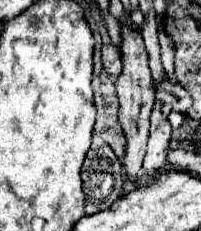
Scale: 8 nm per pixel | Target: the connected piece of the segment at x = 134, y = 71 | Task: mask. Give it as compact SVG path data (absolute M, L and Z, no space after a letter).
M128 26L124 28L124 44L122 44L122 74L116 80L116 94L120 98L120 110L118 110L118 120L120 126L126 134L128 146L126 146L126 158L124 158L124 168L132 180L138 178L138 172L142 168L142 160L146 154L146 142L148 142L148 128L150 128L150 112L154 104L154 90L152 90L152 76L148 68L148 54L144 50L144 40L140 32L130 30Z

